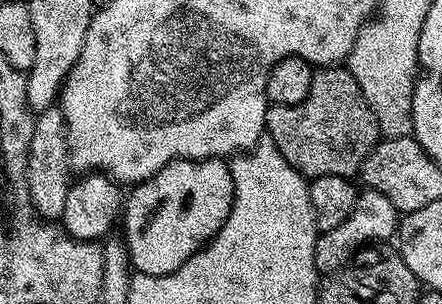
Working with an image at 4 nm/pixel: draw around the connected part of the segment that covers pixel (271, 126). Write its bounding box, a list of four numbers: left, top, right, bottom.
[264,66,380,180]

